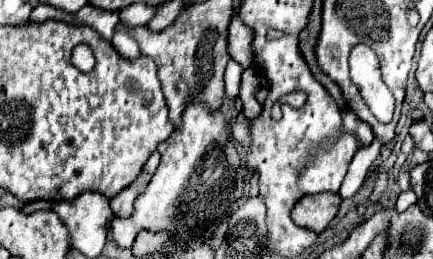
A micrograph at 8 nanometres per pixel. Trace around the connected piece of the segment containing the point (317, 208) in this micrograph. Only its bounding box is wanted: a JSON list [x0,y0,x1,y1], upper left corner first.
[290,193,340,233]

